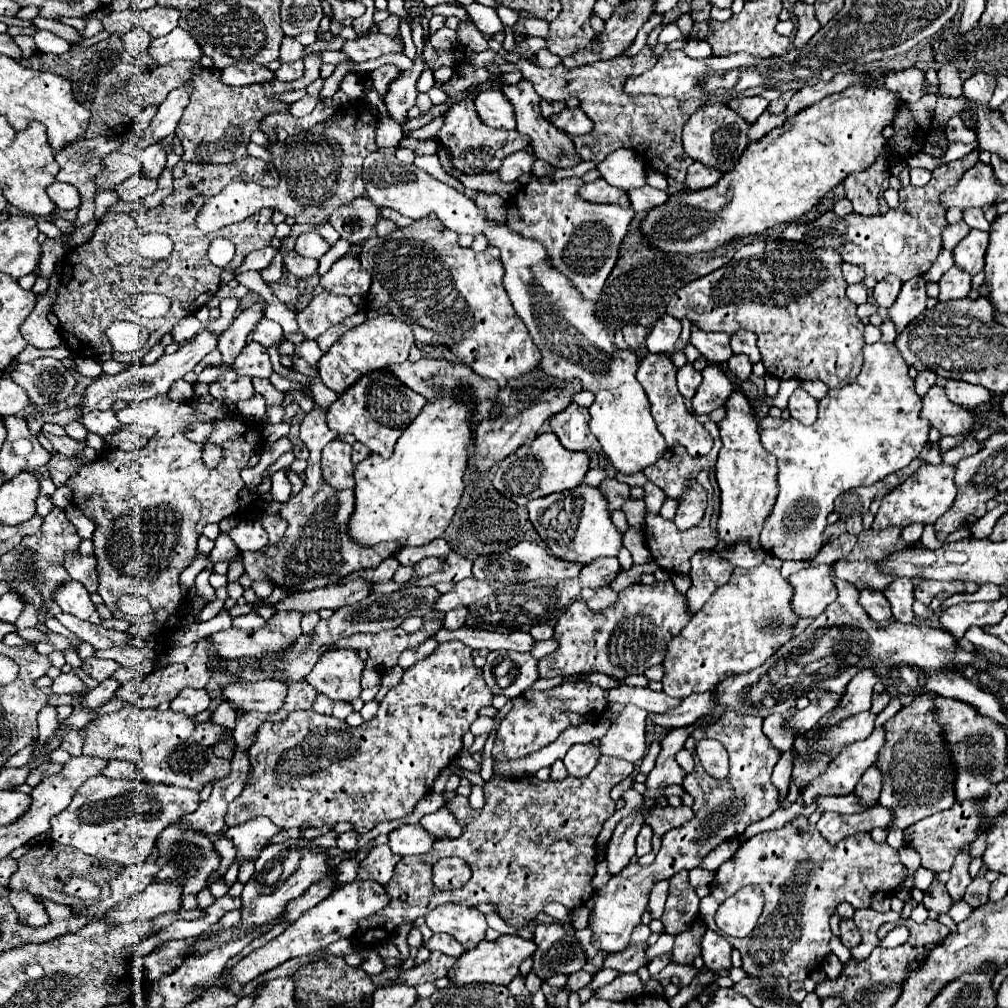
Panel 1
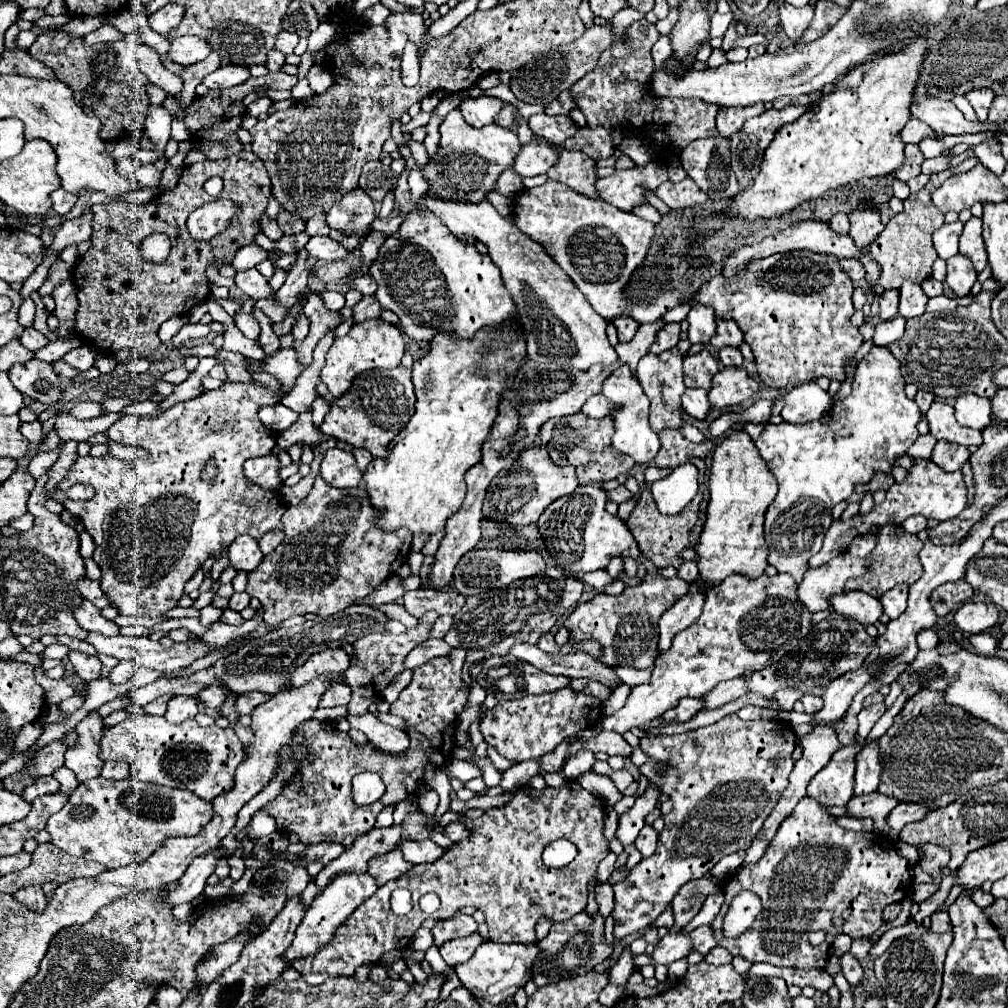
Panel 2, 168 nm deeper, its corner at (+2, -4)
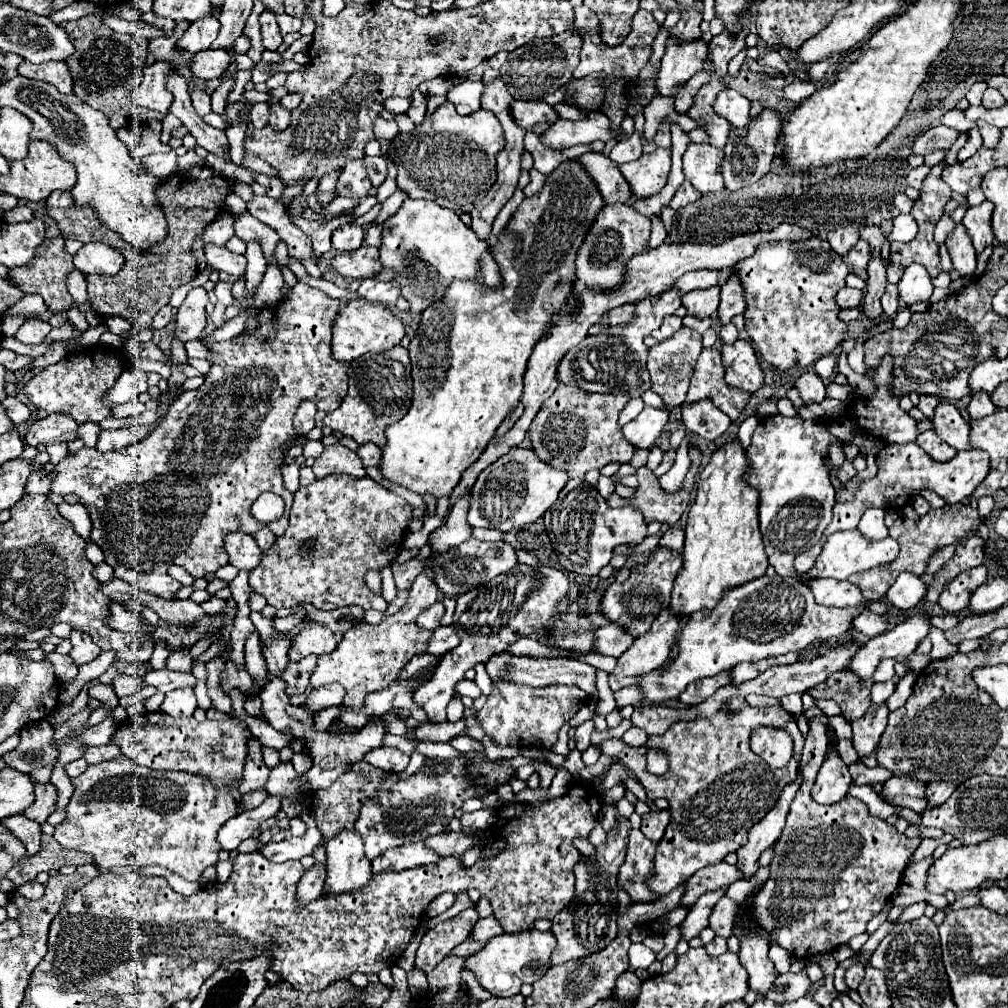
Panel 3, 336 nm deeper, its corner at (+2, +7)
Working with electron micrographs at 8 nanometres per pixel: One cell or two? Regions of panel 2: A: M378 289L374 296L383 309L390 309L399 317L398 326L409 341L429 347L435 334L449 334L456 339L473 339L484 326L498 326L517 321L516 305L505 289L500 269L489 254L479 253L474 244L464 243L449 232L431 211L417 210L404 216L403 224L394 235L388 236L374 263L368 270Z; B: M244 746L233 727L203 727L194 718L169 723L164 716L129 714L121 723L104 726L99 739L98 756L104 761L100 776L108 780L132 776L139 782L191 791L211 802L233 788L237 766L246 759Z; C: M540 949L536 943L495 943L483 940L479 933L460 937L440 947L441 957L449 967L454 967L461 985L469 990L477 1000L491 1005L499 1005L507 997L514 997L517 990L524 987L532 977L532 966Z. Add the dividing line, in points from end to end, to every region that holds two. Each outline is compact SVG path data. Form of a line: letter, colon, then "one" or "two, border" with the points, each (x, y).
A: one
B: two, border (104, 762), (106, 760), (124, 760), (129, 767), (130, 775)
C: two, border (484, 940), (469, 958), (458, 963), (455, 967)

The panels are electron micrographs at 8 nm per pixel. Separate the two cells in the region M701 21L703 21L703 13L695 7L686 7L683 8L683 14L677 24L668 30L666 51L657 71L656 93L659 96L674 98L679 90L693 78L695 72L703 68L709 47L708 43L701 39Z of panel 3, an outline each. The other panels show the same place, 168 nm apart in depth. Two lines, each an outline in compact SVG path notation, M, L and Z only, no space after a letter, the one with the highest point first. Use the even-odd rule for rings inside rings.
M695 7L683 8L683 14L677 24L668 30L668 39L676 39L682 43L701 39L701 21L703 21L703 13Z
M667 39L666 51L657 71L656 93L666 98L674 98L693 78L695 72L703 68L708 50L708 43L702 39L689 43Z

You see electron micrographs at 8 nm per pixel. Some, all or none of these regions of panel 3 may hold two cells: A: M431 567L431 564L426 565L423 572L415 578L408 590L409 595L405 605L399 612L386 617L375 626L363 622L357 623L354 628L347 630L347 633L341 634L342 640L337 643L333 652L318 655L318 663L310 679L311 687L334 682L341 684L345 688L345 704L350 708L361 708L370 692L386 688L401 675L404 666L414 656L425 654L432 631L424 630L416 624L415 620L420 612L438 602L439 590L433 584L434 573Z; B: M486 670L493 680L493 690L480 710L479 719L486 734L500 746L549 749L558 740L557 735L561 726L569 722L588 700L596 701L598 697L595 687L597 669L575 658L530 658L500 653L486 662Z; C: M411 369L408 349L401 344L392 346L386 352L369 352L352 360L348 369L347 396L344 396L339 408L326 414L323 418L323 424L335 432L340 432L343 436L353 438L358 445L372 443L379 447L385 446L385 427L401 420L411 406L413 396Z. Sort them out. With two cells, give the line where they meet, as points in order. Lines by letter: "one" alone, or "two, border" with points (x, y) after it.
A: one
B: two, border (493, 681), (504, 678), (533, 687), (554, 683), (572, 684), (581, 689), (589, 699)
C: one

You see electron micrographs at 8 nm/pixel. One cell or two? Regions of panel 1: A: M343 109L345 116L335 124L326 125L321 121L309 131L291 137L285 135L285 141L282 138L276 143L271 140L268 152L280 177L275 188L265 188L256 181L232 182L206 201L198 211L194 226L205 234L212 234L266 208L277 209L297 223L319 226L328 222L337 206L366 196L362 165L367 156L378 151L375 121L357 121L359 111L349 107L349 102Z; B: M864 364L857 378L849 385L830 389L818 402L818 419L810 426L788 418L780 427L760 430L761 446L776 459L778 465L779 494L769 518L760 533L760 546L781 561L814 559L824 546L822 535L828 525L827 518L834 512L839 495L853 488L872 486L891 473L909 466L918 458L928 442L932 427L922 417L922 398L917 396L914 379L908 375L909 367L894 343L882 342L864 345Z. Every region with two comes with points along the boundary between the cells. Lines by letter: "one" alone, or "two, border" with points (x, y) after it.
A: one
B: one

